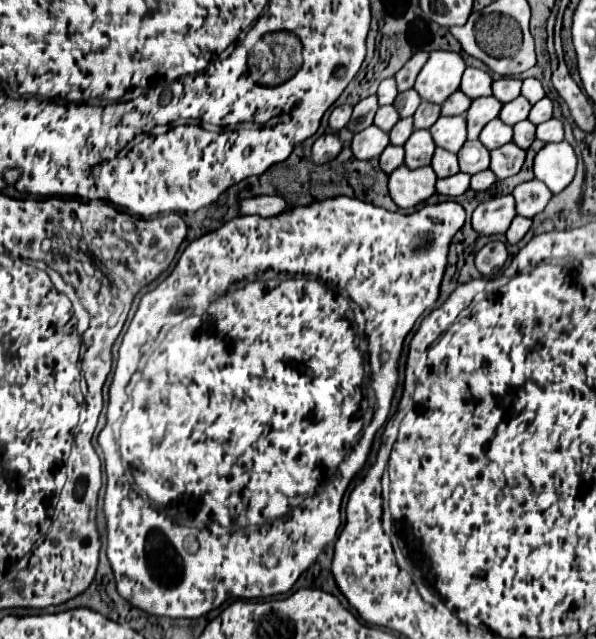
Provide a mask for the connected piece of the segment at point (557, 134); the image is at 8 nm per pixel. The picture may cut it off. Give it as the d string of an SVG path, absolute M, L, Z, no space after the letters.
M550 118L536 126L536 138L542 142L560 142L564 140L564 128L562 122L556 118Z

